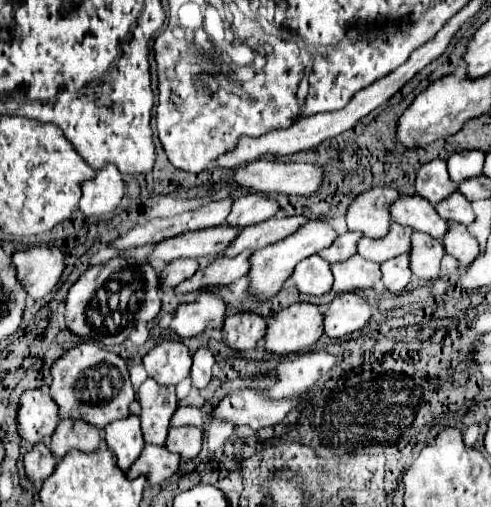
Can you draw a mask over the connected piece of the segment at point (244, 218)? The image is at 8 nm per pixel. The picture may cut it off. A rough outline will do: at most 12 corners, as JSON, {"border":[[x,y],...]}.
{"border":[[260,193],[234,199],[226,223],[248,227],[272,219],[278,201]]}

